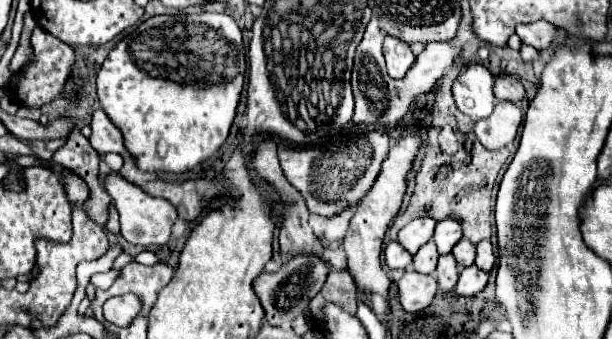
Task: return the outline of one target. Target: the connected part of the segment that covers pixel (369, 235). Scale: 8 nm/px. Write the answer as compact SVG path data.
M412 122L412 126L414 128L404 132L400 138L396 138L396 144L390 148L390 154L382 164L376 184L372 186L368 196L364 196L364 200L356 206L356 212L350 220L350 228L342 240L346 256L348 256L350 274L362 292L376 292L376 294L388 296L390 280L380 266L380 248L382 248L382 240L384 240L384 234L386 234L392 218L398 214L398 210L402 206L402 198L406 194L406 178L408 178L408 172L412 170L412 162L416 158L416 152L422 144L420 130L416 128L414 122Z

